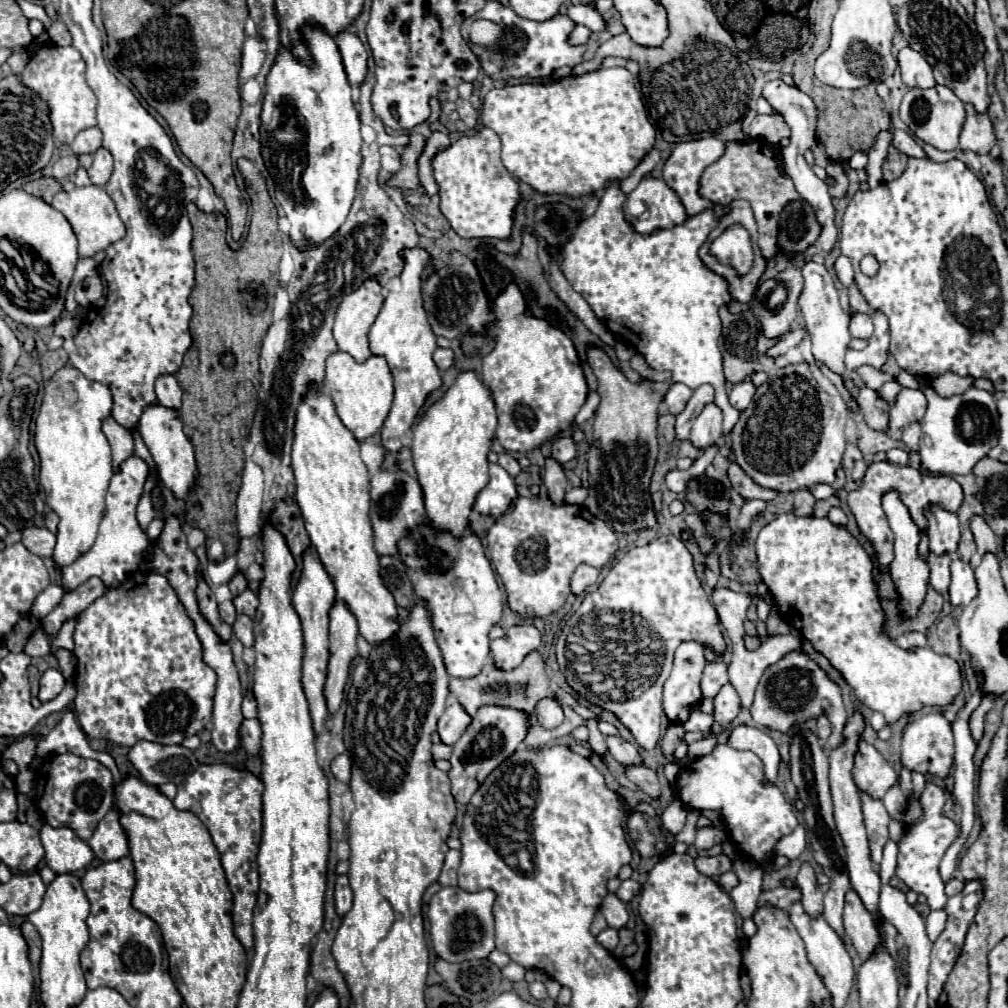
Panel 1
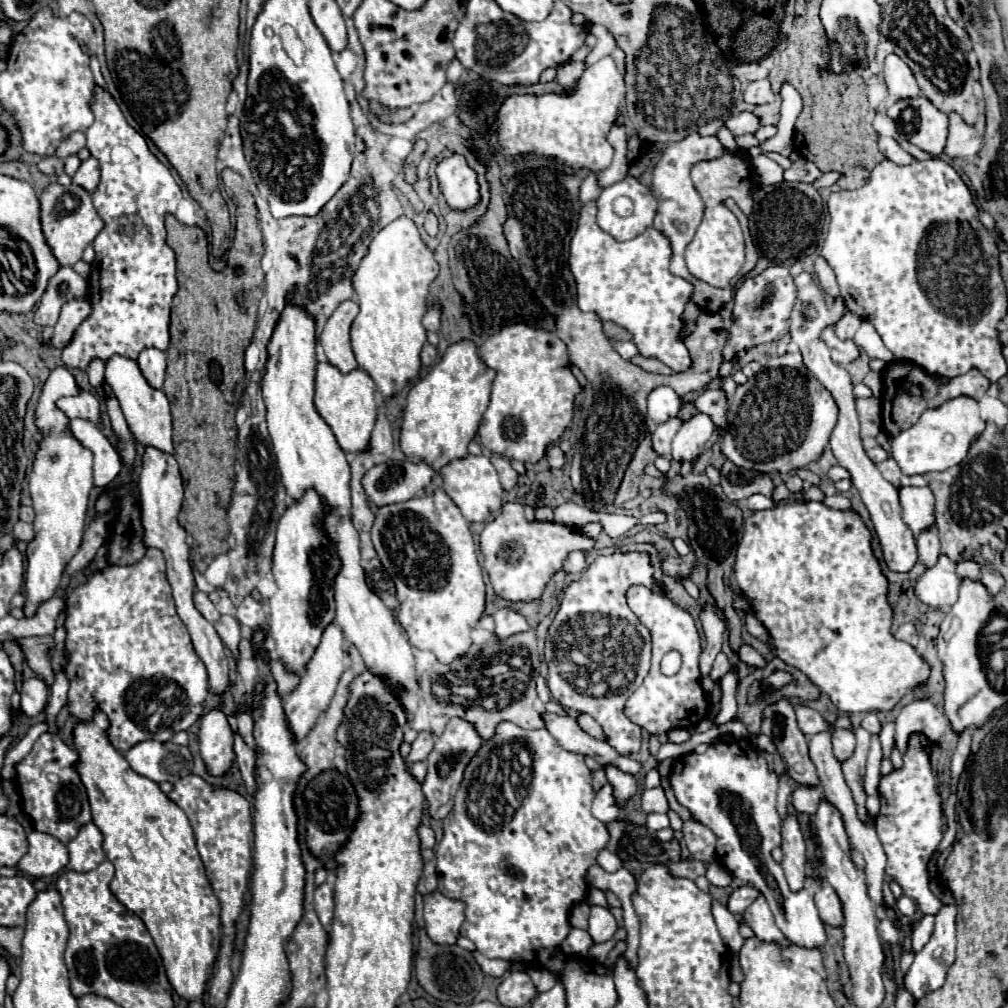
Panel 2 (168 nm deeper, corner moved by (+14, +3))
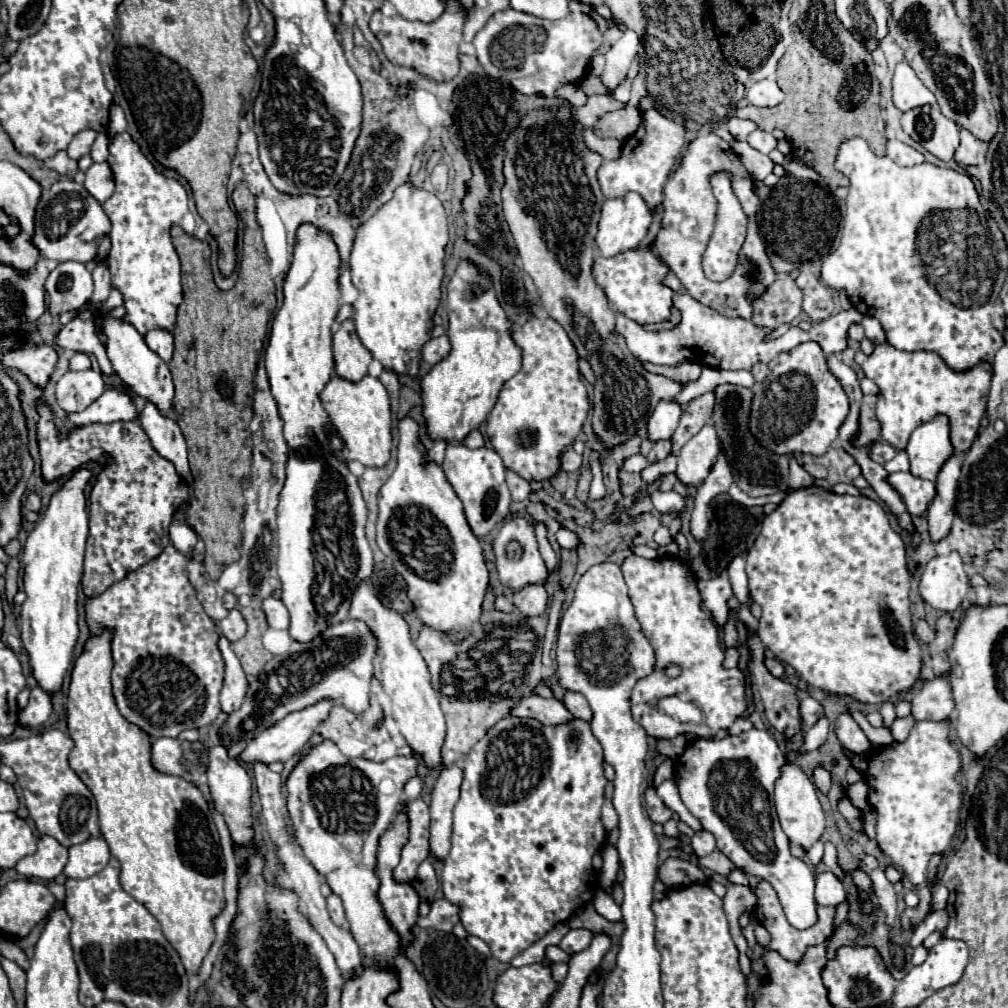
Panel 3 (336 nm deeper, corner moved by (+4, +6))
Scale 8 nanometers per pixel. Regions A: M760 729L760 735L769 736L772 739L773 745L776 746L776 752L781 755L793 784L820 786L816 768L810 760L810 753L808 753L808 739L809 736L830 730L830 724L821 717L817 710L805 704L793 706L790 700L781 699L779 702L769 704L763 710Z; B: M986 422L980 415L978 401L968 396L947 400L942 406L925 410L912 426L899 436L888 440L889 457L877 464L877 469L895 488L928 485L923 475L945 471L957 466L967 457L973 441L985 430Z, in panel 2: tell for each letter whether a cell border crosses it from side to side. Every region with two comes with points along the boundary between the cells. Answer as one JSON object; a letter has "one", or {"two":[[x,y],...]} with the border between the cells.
{"A":{"two":[[794,706],[796,724],[808,737]]},"B":{"two":[[889,456],[896,461],[898,467],[906,475],[922,475]]}}

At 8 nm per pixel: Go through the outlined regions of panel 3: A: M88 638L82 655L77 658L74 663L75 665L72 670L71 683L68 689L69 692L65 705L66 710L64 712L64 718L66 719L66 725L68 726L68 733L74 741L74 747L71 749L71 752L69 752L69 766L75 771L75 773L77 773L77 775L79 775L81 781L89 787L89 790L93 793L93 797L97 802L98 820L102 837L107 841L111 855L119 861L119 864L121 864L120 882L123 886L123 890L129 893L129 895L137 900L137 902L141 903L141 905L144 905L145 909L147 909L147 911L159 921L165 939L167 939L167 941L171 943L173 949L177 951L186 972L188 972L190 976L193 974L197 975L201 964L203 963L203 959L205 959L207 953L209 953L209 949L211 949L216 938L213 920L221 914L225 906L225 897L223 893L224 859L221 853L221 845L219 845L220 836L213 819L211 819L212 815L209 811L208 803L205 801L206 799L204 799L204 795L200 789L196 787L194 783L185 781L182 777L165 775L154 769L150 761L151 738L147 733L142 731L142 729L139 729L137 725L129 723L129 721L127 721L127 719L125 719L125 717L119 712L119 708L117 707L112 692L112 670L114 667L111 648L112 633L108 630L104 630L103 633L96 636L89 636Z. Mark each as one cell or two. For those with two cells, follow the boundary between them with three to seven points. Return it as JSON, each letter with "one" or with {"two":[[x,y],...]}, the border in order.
{"A":"one"}

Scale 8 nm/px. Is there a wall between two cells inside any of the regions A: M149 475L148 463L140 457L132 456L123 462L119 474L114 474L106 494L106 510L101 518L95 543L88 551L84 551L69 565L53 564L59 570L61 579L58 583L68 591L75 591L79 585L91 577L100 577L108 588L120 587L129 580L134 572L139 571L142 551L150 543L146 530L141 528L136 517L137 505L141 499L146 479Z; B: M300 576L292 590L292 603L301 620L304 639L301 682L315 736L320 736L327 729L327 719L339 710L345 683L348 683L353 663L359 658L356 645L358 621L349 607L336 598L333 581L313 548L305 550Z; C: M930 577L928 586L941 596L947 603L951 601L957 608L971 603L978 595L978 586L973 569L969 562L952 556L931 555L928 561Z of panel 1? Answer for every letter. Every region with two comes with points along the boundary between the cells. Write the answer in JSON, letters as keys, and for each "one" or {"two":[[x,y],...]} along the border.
{"A":"one","B":{"two":[[336,598],[327,611],[329,656],[323,694],[330,714]]},"C":{"two":[[952,558],[949,564],[950,582],[946,600]]}}

